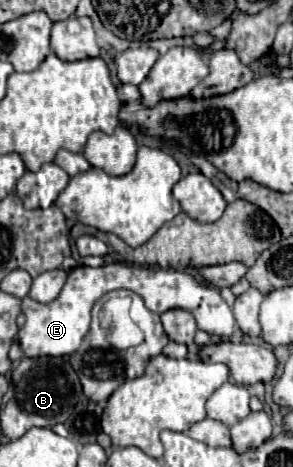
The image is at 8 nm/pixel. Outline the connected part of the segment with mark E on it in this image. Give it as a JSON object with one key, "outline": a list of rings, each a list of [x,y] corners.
{"outline":[[[112,262],[112,264],[104,264],[100,268],[88,268],[88,266],[76,266],[70,274],[68,280],[60,292],[60,296],[54,302],[48,304],[40,304],[34,302],[32,298],[24,298],[22,302],[22,314],[26,316],[24,326],[18,332],[20,338],[20,346],[24,356],[28,358],[36,358],[36,356],[66,356],[66,354],[74,354],[88,328],[92,322],[92,306],[106,294],[118,288],[128,288],[132,292],[136,292],[138,296],[142,296],[146,308],[150,308],[156,314],[180,308],[180,310],[188,310],[196,322],[198,328],[218,336],[218,338],[230,338],[236,326],[232,308],[224,302],[224,298],[220,296],[220,290],[206,284],[206,282],[198,282],[194,276],[174,270],[174,268],[150,268],[150,266],[138,266],[138,264],[124,264],[124,262]]]}

